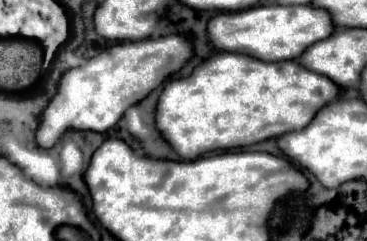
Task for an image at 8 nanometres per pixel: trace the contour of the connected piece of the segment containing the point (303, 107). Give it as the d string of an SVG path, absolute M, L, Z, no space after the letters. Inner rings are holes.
M223 51L209 57L189 77L171 79L165 85L157 105L157 127L183 159L197 159L215 149L249 147L265 139L281 137L283 133L303 129L303 125L309 125L311 117L315 117L319 109L339 97L339 87L329 77L311 73L307 67L299 65L299 61L261 61L243 53Z

